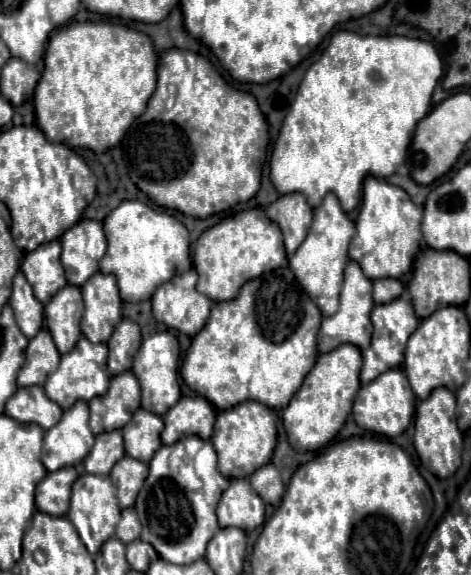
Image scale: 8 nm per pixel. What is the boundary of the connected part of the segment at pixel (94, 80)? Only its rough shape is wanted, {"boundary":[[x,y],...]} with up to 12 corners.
{"boundary":[[56,29],[34,91],[54,143],[116,147],[156,91],[148,35]]}

